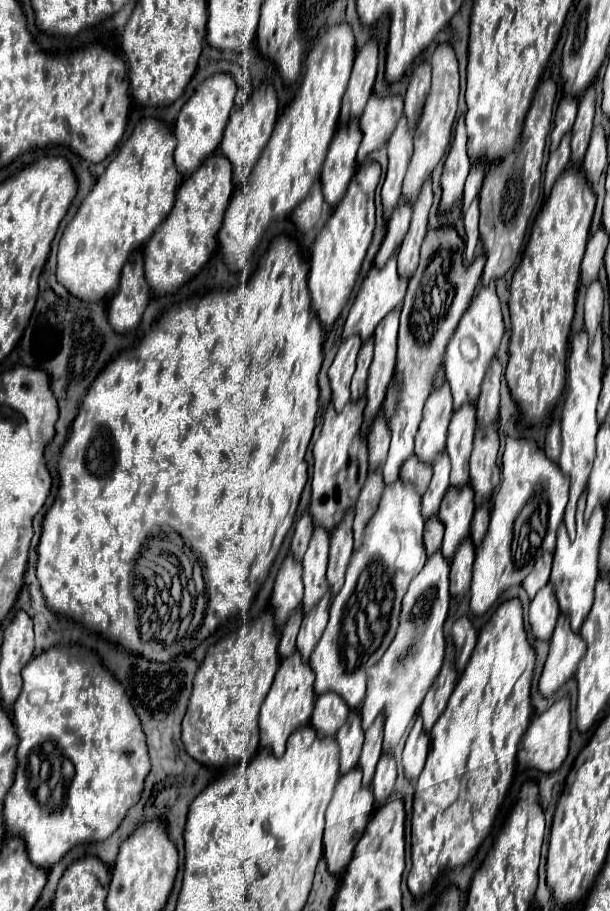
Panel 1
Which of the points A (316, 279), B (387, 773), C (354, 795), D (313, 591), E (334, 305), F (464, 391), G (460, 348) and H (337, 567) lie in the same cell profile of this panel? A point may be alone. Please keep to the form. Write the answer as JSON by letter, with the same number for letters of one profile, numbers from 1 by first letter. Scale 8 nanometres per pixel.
{"A":1,"B":2,"C":3,"D":4,"E":1,"F":5,"G":5,"H":6}

